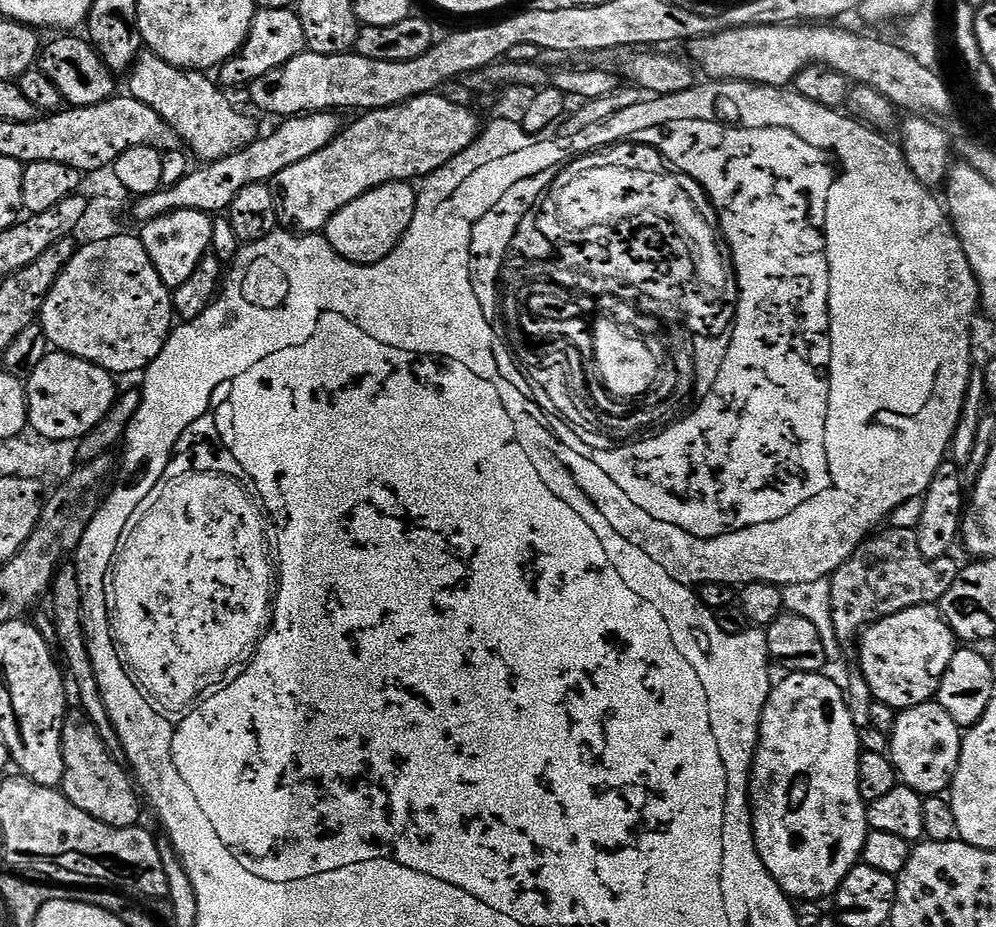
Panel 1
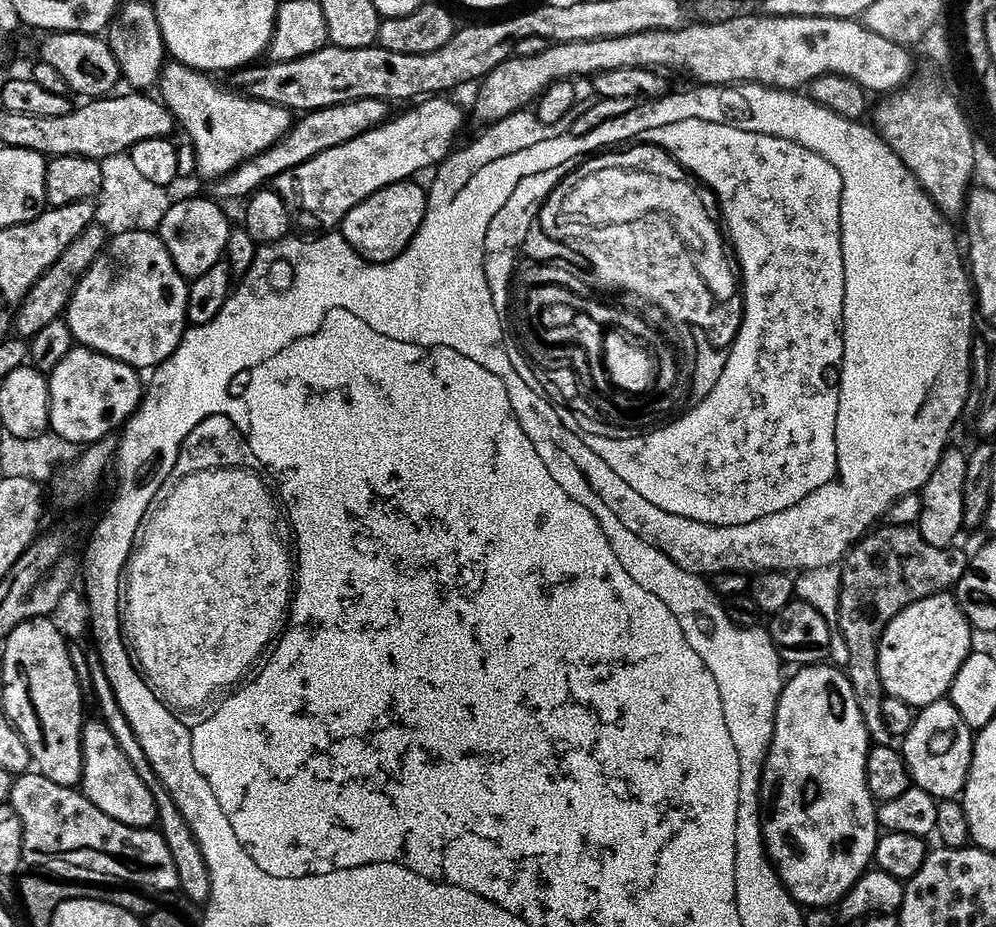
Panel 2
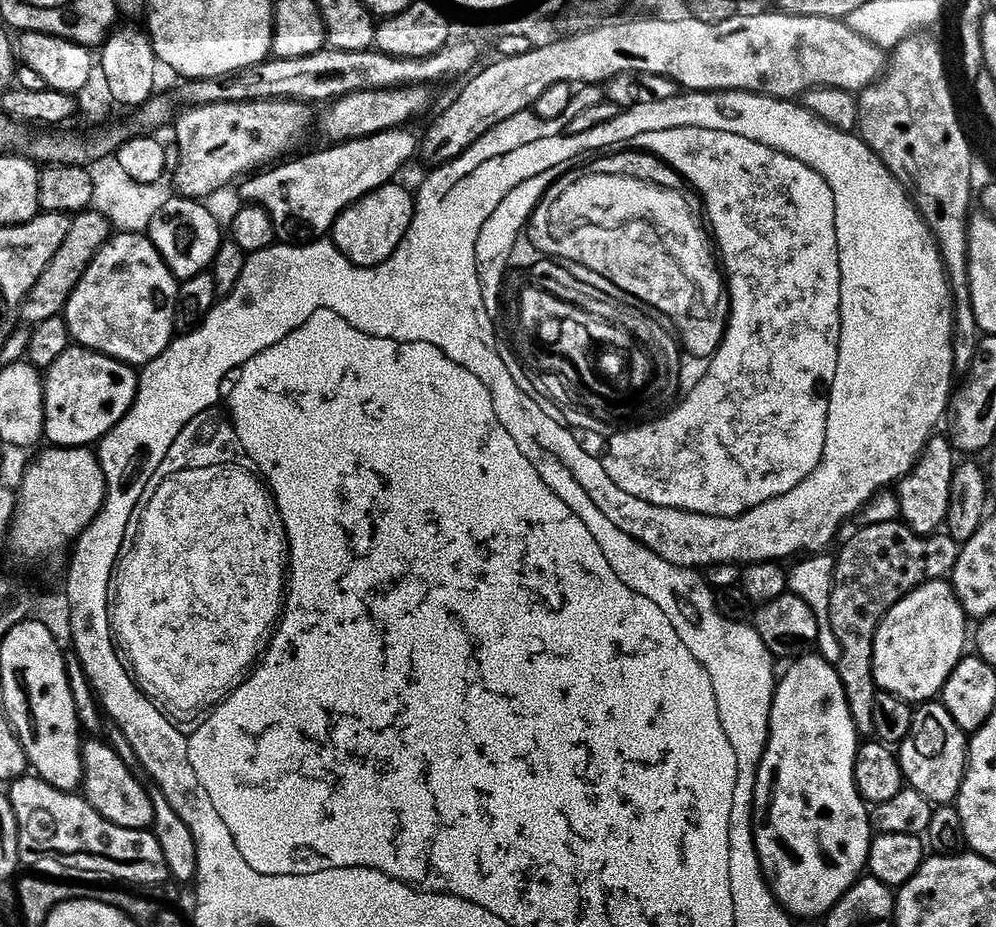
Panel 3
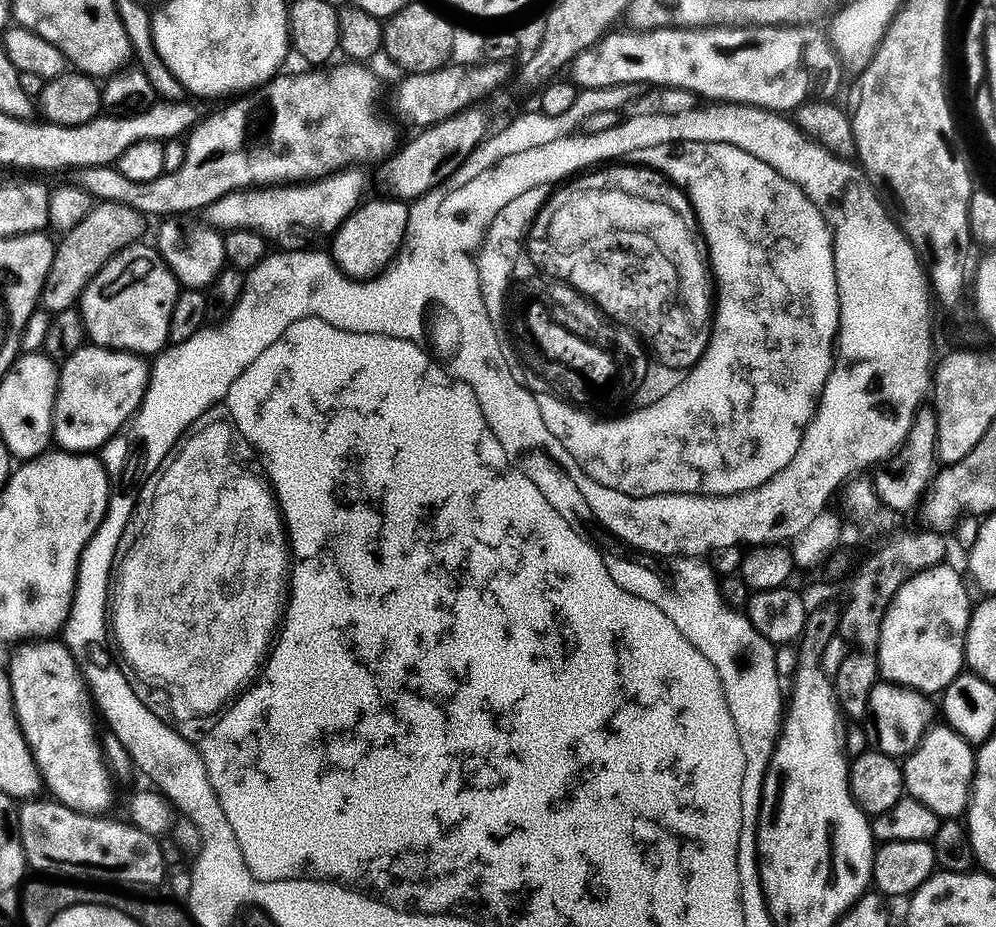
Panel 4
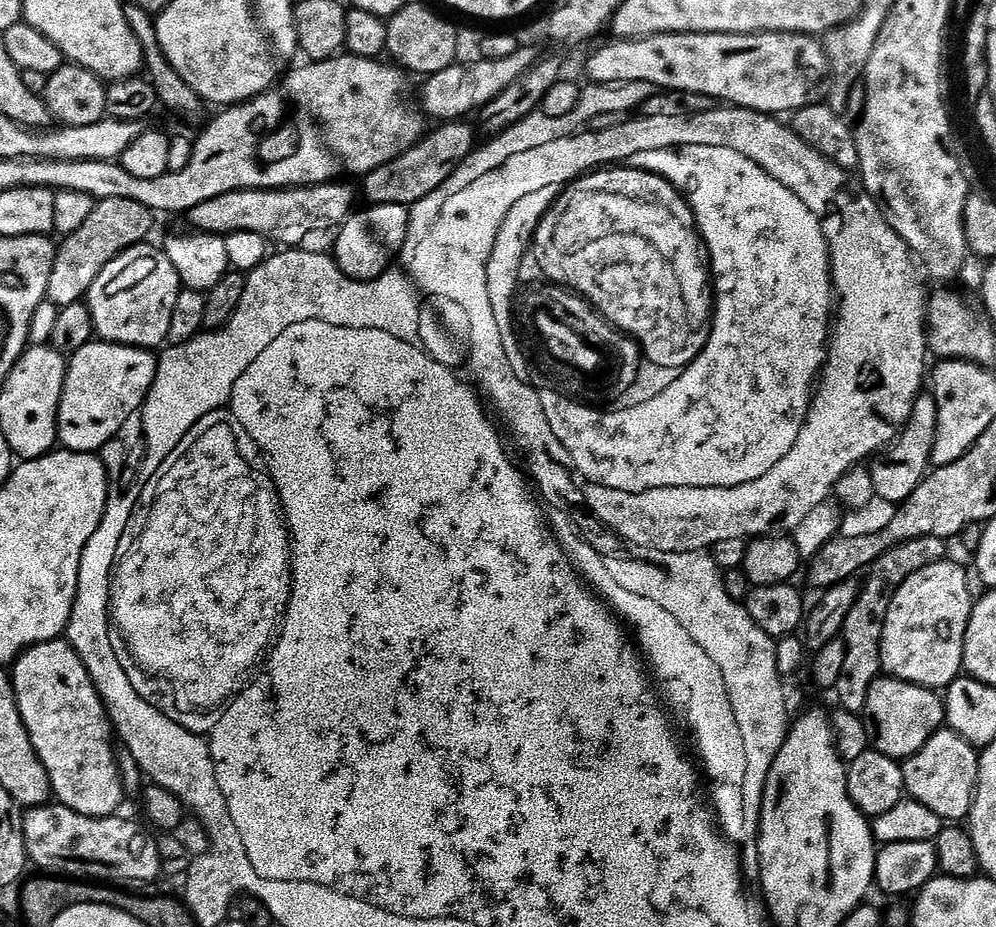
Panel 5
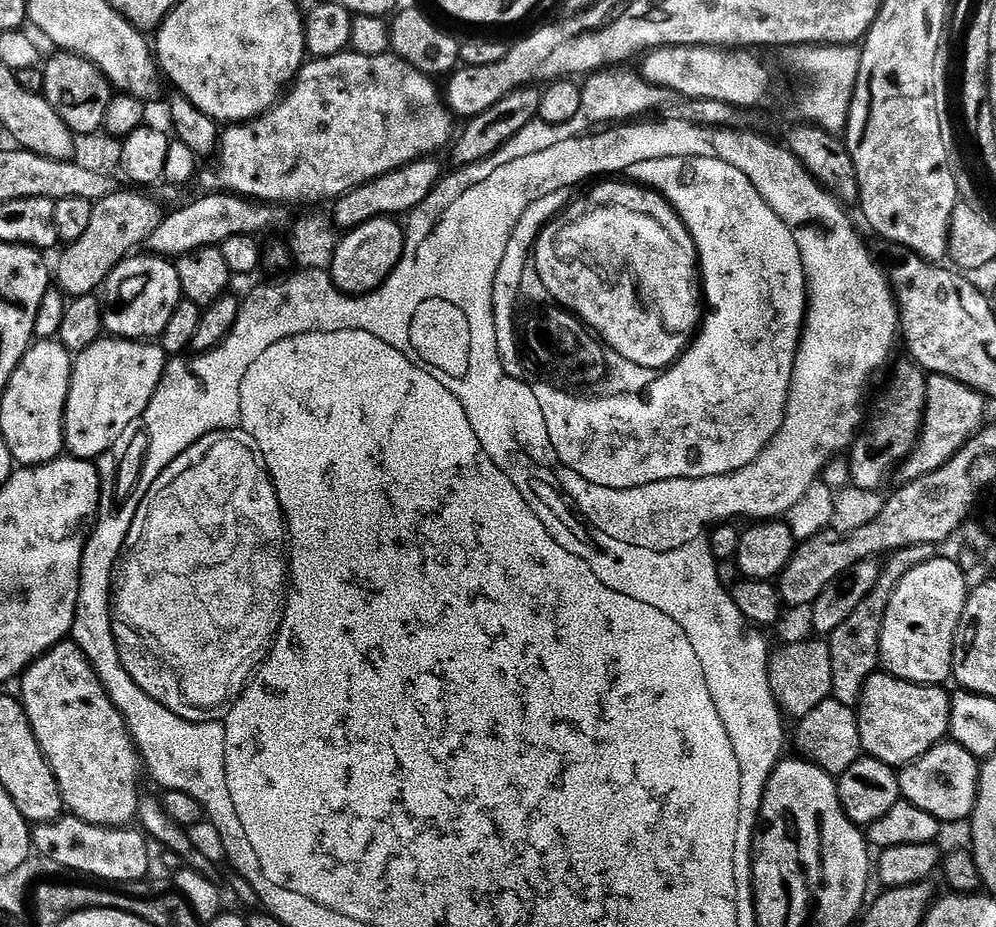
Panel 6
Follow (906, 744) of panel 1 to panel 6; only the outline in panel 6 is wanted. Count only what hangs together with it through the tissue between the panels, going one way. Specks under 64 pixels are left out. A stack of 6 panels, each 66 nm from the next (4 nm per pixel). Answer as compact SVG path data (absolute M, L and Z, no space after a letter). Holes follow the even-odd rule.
M955 742L936 744L926 754L922 754L913 764L903 765L899 769L900 794L903 799L934 814L941 825L967 821L976 809L976 799L980 789L980 764L977 757L969 754L962 745Z

